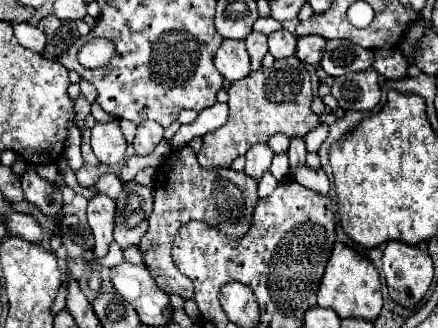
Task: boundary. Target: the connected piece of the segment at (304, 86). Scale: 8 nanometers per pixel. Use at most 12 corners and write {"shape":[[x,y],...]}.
{"shape":[[295,55],[231,83],[199,165],[229,167],[275,133],[319,125]]}

